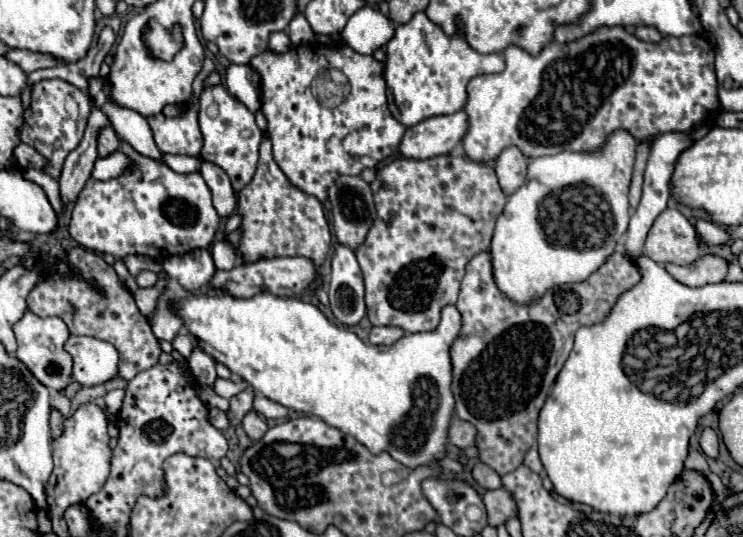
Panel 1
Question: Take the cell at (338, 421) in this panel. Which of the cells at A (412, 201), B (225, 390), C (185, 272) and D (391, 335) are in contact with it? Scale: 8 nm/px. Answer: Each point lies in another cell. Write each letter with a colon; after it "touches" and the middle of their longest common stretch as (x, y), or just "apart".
A: touches (438, 322)
B: touches (243, 378)
C: touches (198, 292)
D: touches (384, 344)

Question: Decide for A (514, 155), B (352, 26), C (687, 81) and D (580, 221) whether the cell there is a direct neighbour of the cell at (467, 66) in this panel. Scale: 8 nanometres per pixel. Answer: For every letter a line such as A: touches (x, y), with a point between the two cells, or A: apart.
A: apart
B: touches (391, 37)
C: touches (480, 74)
D: apart

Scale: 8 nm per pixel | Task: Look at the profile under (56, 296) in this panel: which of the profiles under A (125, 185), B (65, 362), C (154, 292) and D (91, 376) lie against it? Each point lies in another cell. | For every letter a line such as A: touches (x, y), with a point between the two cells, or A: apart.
A: touches (90, 249)
B: touches (51, 315)
C: touches (137, 307)
D: touches (107, 342)

